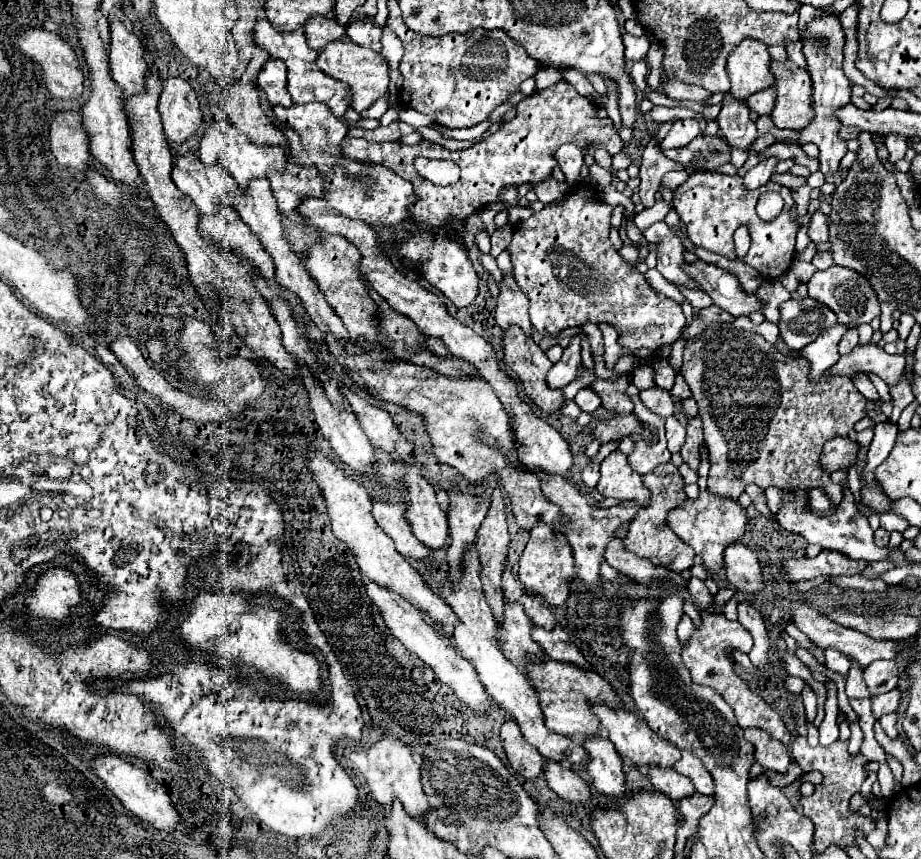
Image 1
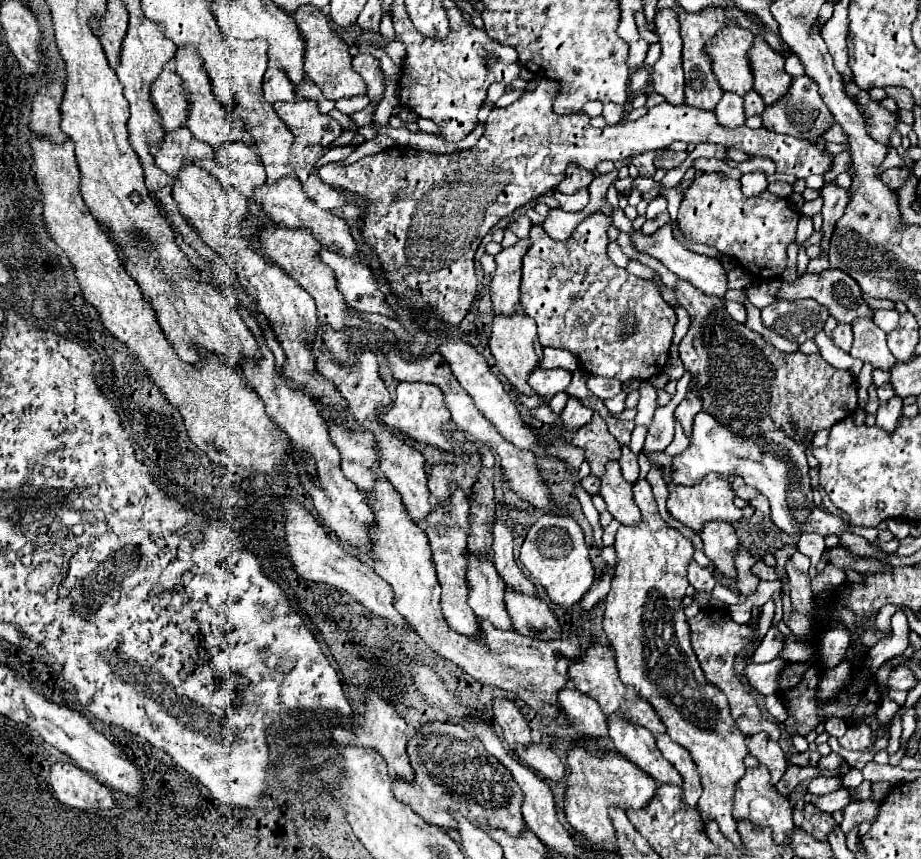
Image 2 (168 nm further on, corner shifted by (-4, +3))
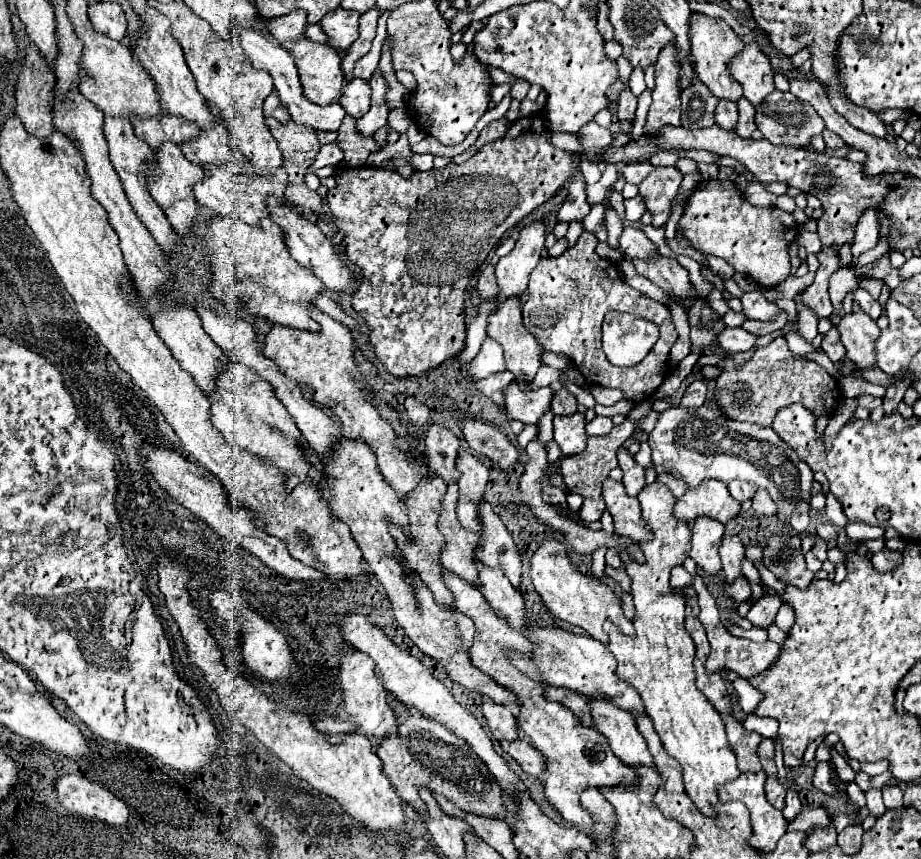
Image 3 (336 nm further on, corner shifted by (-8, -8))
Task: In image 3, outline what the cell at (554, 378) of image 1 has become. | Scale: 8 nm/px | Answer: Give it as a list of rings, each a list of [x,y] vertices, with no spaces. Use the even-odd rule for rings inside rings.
[[[511,382],[505,392],[505,402],[507,402],[505,412],[513,420],[521,420],[523,424],[535,424],[545,412],[551,410],[553,396],[555,396],[553,388],[521,390],[515,382]]]

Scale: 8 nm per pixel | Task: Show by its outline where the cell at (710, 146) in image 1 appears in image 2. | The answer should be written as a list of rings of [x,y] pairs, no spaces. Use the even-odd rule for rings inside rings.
[[[665,149],[661,155],[657,155],[657,159],[655,159],[655,167],[657,167],[657,169],[663,169],[663,171],[669,171],[669,169],[679,167],[685,159],[687,159],[687,151],[679,151],[679,153],[675,153],[675,151]]]

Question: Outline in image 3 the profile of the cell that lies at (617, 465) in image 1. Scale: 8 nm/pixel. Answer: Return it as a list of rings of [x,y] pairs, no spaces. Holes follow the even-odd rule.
[[[605,478],[605,482],[603,482],[603,500],[607,504],[609,514],[613,516],[615,534],[627,536],[635,542],[651,540],[651,532],[645,530],[637,498],[627,496],[621,482],[615,482],[613,478]]]

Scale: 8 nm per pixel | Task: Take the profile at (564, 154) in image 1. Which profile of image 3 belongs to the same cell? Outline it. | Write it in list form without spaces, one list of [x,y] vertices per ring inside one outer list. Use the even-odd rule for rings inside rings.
[[[577,178],[569,184],[569,196],[561,206],[561,210],[557,214],[557,220],[561,220],[561,222],[583,220],[589,214],[591,206],[587,202],[587,192],[585,190],[587,190],[587,184],[585,184],[583,178]]]

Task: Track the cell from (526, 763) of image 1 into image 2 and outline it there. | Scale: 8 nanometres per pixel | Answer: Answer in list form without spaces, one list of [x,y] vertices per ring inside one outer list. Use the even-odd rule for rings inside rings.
[[[495,699],[493,701],[493,723],[503,729],[503,739],[515,751],[515,745],[531,745],[531,729],[517,709],[517,705],[509,699]]]

